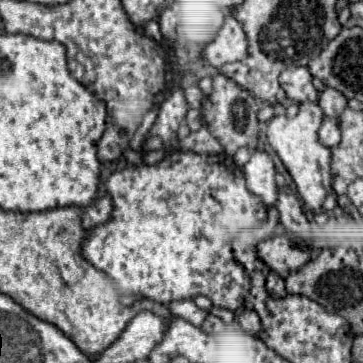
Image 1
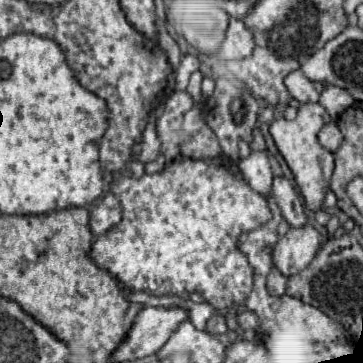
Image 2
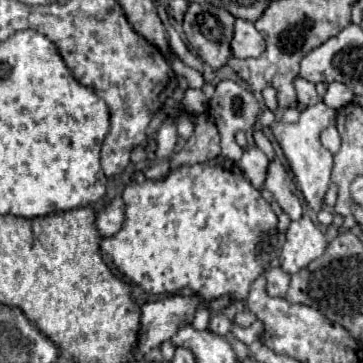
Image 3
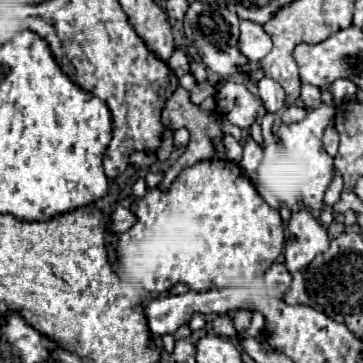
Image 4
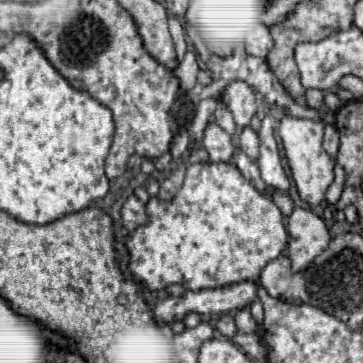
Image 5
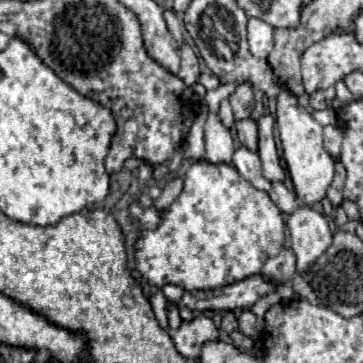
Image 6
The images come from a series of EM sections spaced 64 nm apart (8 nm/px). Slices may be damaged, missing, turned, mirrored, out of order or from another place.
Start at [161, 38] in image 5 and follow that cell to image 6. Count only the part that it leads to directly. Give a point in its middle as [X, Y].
[160, 45]

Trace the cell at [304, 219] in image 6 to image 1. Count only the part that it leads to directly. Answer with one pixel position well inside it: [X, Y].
[278, 253]

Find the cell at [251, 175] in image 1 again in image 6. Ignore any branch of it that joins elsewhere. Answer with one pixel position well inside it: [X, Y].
[248, 133]

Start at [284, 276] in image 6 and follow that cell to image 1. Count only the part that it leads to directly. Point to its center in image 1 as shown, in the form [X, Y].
[276, 287]

